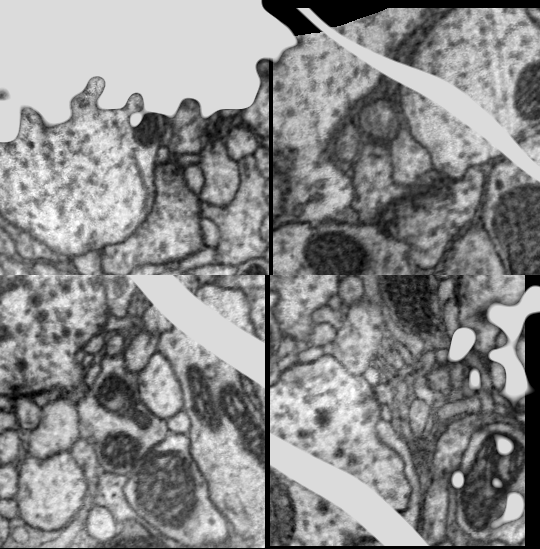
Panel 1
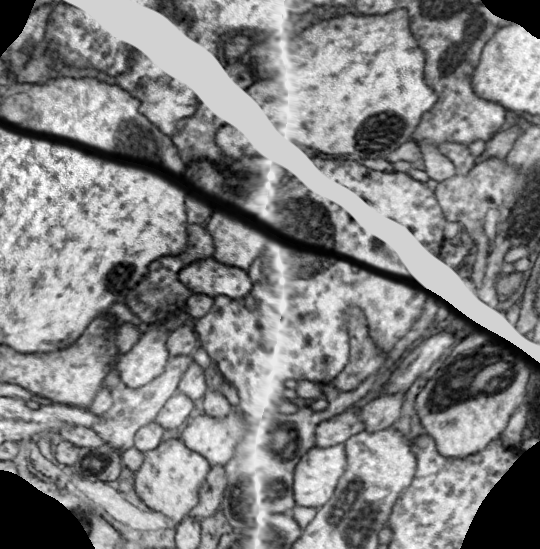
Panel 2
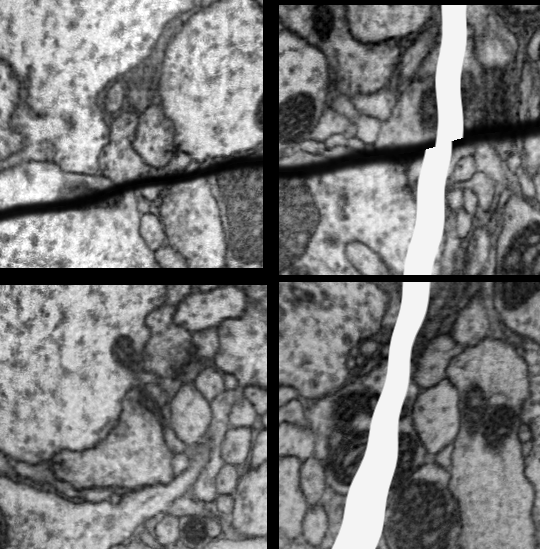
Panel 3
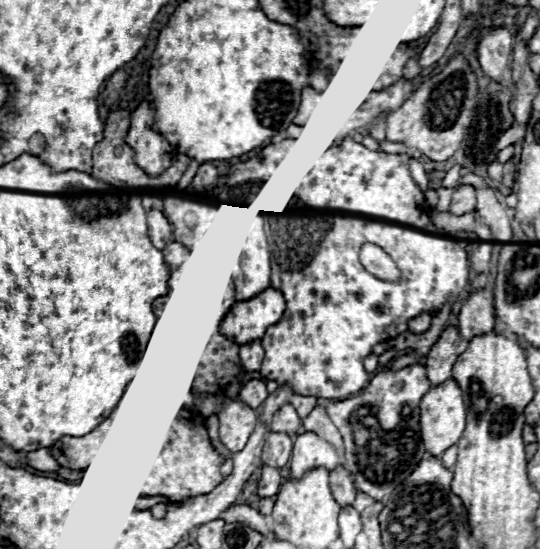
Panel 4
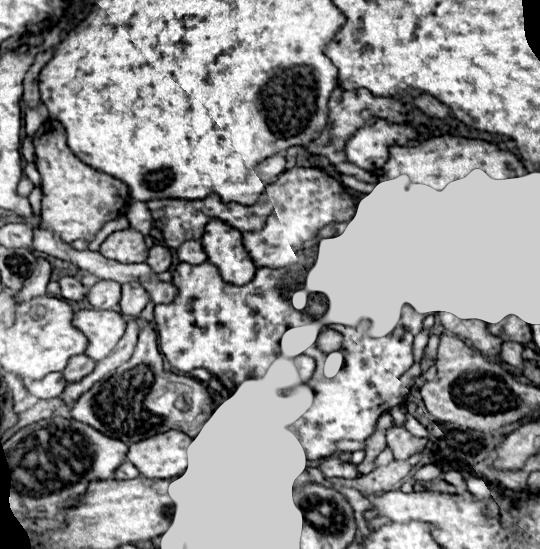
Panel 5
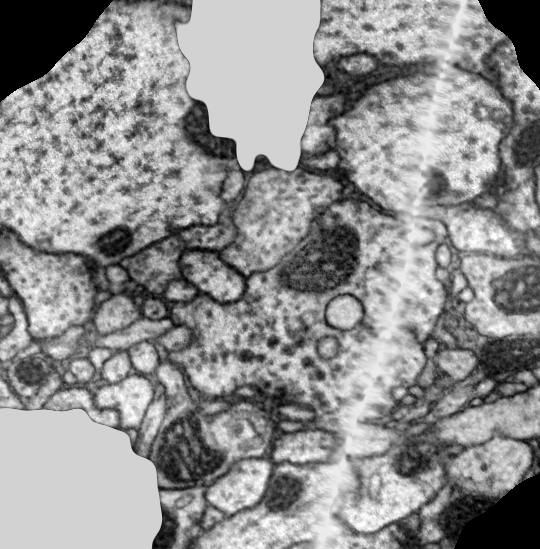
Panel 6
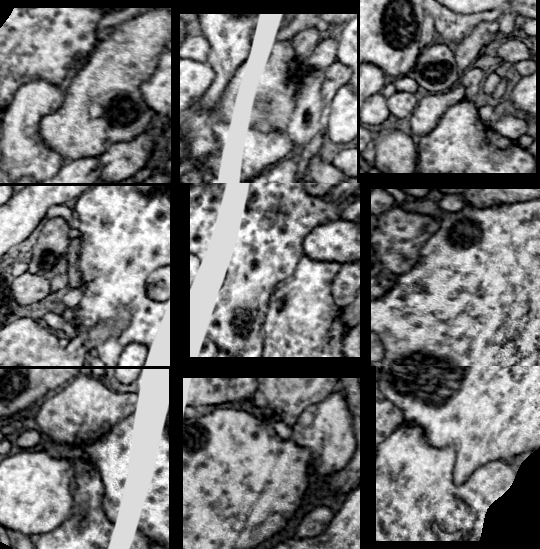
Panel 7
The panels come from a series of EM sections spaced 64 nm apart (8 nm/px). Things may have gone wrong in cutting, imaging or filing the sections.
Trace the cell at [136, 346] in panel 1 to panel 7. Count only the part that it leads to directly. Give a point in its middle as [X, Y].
[122, 159]

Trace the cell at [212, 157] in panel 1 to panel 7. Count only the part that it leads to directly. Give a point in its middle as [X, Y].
[395, 153]

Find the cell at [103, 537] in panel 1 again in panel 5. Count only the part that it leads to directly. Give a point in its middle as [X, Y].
[50, 387]

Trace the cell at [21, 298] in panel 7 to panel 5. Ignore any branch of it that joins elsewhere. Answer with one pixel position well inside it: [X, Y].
[402, 445]

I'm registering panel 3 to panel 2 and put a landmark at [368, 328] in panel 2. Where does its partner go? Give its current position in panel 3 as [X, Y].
[383, 260]

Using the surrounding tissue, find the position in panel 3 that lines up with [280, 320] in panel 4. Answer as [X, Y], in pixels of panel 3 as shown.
[243, 316]

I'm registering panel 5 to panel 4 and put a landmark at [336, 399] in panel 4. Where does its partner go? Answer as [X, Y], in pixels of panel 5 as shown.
[159, 347]

